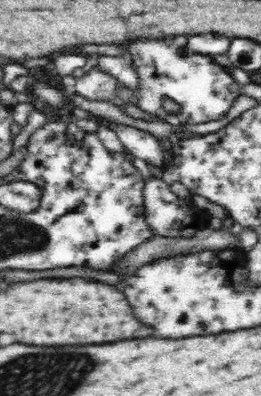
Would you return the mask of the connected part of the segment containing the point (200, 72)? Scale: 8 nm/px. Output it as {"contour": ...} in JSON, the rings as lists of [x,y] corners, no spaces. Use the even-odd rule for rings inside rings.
{"contour":[[[186,36],[135,41],[125,45],[127,52],[123,56],[132,61],[138,74],[138,88],[131,94],[132,104],[174,127],[220,120],[229,112],[235,99],[242,95],[241,85],[211,55],[191,52],[179,55],[179,49],[187,45]],[[165,98],[181,106],[179,115],[167,114],[163,107]]]}

